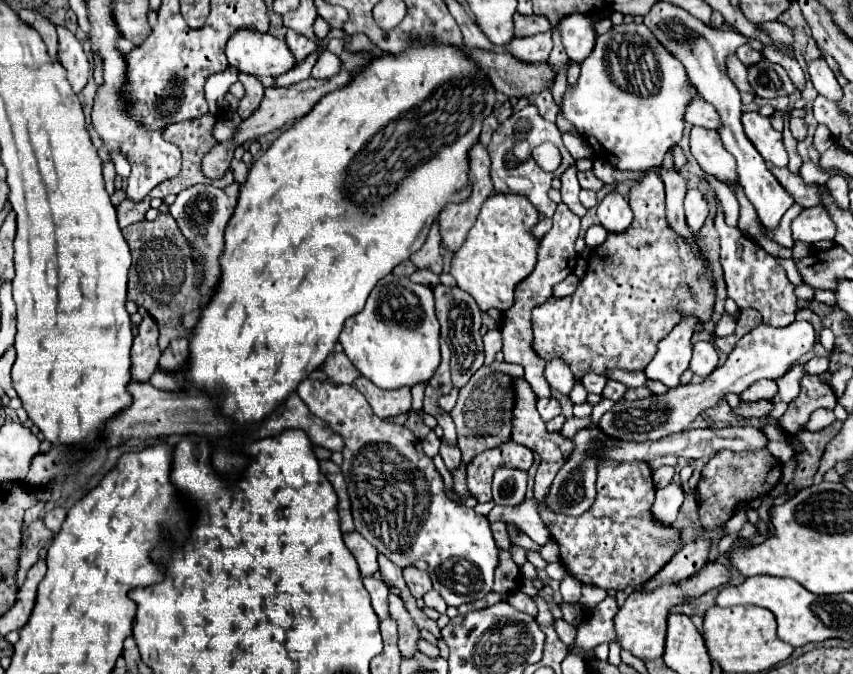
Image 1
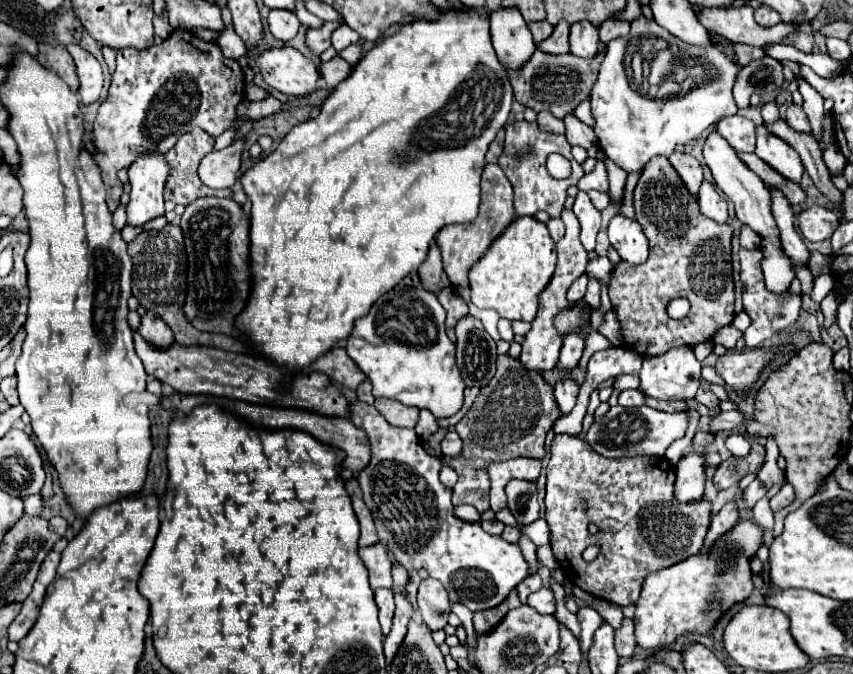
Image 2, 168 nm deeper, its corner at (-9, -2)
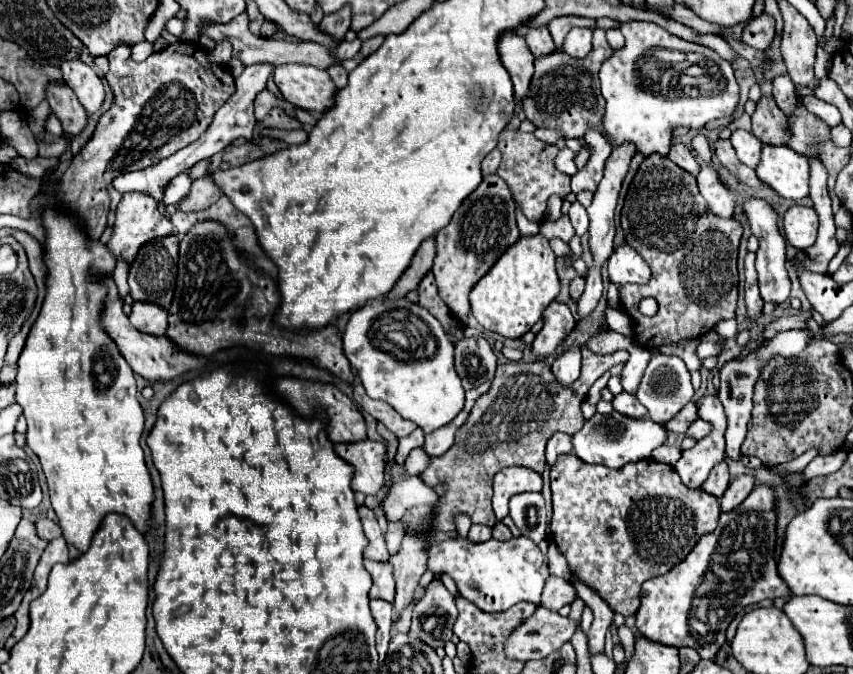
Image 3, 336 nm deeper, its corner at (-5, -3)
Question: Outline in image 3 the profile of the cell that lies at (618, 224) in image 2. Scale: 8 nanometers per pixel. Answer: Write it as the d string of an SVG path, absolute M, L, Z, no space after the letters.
M623 243L619 249L613 251L607 265L609 265L609 281L617 287L623 287L629 283L645 285L645 281L649 281L651 277L649 265L627 243Z

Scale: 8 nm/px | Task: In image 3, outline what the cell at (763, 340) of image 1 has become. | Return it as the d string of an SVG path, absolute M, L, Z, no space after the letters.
M617 411L611 415L599 415L595 413L589 421L585 421L583 429L573 435L573 453L589 465L605 465L609 469L621 469L625 463L635 463L641 459L649 459L651 451L663 445L667 437L667 431L653 423L651 419L633 421L631 417L625 417Z

